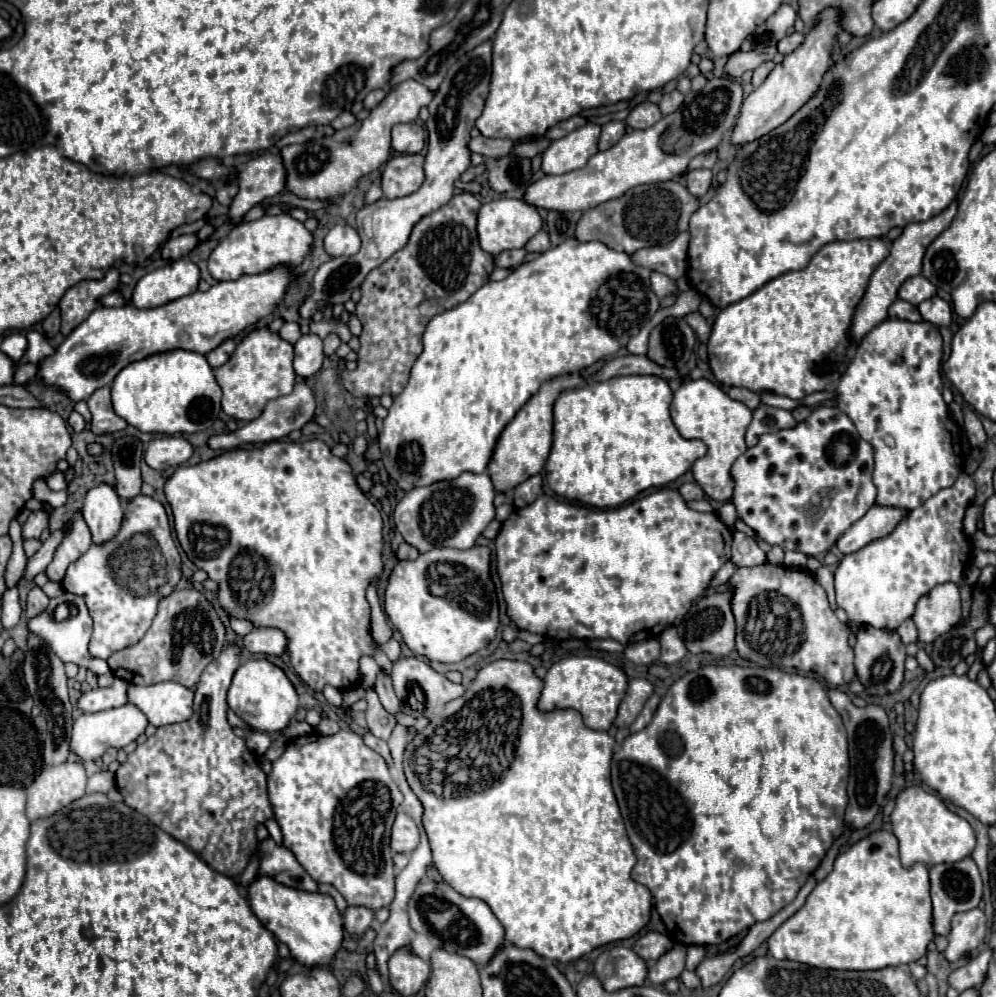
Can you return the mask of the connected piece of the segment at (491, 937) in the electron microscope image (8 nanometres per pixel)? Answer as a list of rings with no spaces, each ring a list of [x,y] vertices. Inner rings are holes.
[[[420,881],[408,901],[408,915],[410,927],[416,933],[426,935],[434,947],[464,955],[480,965],[484,965],[490,959],[490,953],[494,953],[494,949],[498,949],[498,945],[502,945],[504,941],[504,927],[500,925],[492,909],[482,899],[460,895],[444,881]]]

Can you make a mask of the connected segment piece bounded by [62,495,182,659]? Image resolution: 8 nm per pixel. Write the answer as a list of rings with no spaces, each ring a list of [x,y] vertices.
[[[136,495],[124,509],[120,531],[106,543],[90,549],[68,567],[68,581],[62,579],[64,591],[80,595],[86,601],[94,631],[90,653],[108,659],[112,653],[138,643],[150,629],[160,599],[168,597],[182,579],[182,559],[174,545],[168,515],[154,497]]]

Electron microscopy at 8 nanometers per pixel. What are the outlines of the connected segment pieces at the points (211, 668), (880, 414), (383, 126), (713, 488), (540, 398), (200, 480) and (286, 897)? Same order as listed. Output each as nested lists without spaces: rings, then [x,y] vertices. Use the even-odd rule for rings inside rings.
[[[228,645],[202,673],[190,721],[158,727],[116,771],[116,787],[124,803],[138,809],[154,825],[182,841],[216,871],[242,873],[254,853],[256,825],[272,817],[266,775],[226,721],[226,691],[240,665],[240,647]]]
[[[886,319],[882,321],[880,325],[876,325],[858,345],[856,349],[856,355],[850,363],[850,367],[846,369],[846,373],[842,375],[842,379],[838,381],[838,387],[836,387],[836,407],[846,413],[852,423],[856,425],[860,437],[864,441],[868,441],[872,447],[874,447],[874,459],[876,459],[876,467],[874,467],[874,485],[878,489],[878,495],[876,495],[876,505],[884,505],[884,507],[900,507],[900,509],[914,509],[918,507],[922,501],[926,501],[926,497],[932,497],[934,493],[938,493],[938,489],[944,489],[944,487],[950,487],[958,473],[962,471],[962,465],[964,465],[964,457],[962,457],[962,437],[960,437],[960,429],[958,425],[950,419],[950,413],[948,413],[948,405],[944,403],[942,399],[942,373],[940,373],[940,365],[942,365],[942,335],[940,335],[940,329],[928,321],[918,321],[918,323],[912,323],[912,321],[906,321],[906,319]]]
[[[414,79],[402,81],[394,87],[388,87],[386,97],[370,111],[368,119],[360,121],[356,127],[344,127],[330,137],[312,139],[302,145],[286,145],[280,151],[288,171],[286,189],[306,199],[328,199],[352,191],[360,177],[376,171],[388,159],[392,127],[396,123],[412,123],[434,95],[436,91]]]
[[[698,379],[686,381],[674,393],[674,401],[670,405],[670,415],[680,435],[686,439],[700,439],[706,443],[708,453],[692,465],[692,473],[704,493],[714,501],[728,501],[732,497],[734,481],[730,469],[734,461],[748,449],[744,443],[744,433],[752,421],[752,411],[740,403],[730,399],[718,385]]]
[[[570,373],[570,375],[562,375],[562,377],[556,377],[556,379],[542,383],[540,391],[534,397],[530,397],[528,403],[508,423],[508,427],[502,431],[502,435],[498,439],[492,461],[488,465],[488,473],[490,473],[490,479],[494,481],[496,491],[504,491],[504,493],[512,491],[518,483],[522,483],[528,477],[542,471],[542,467],[548,459],[550,447],[552,447],[552,407],[554,407],[554,401],[558,399],[558,395],[562,391],[582,387],[584,381],[586,379],[582,373]]]
[[[270,441],[270,443],[264,443],[262,447],[256,447],[256,449],[232,449],[232,451],[224,451],[222,455],[216,455],[208,461],[200,461],[196,465],[182,465],[168,477],[168,481],[164,485],[164,493],[166,493],[166,499],[172,507],[174,529],[176,529],[176,535],[178,535],[178,541],[180,541],[182,549],[194,561],[194,565],[204,569],[210,579],[220,583],[220,591],[218,591],[220,605],[232,617],[250,619],[250,621],[254,621],[256,627],[278,627],[278,629],[282,629],[288,635],[288,655],[292,659],[292,665],[294,665],[296,673],[314,691],[320,691],[324,685],[334,685],[336,689],[348,689],[360,679],[358,659],[362,655],[372,655],[374,653],[372,635],[370,635],[370,605],[366,601],[366,587],[368,587],[368,583],[378,581],[378,577],[382,573],[382,517],[380,517],[378,507],[374,503],[370,503],[370,499],[360,491],[360,487],[358,487],[358,483],[352,475],[352,469],[344,459],[334,457],[330,453],[328,445],[324,445],[322,441],[310,441],[306,445]],[[242,549],[250,549],[252,553],[262,555],[268,561],[270,571],[272,571],[272,589],[254,607],[238,603],[236,597],[230,593],[230,585],[228,585],[230,563],[234,561],[234,558]]]
[[[258,877],[250,887],[250,907],[262,925],[274,933],[274,937],[288,945],[296,963],[314,967],[328,965],[340,951],[344,939],[342,915],[330,895],[308,893],[292,887],[284,887],[270,877]]]

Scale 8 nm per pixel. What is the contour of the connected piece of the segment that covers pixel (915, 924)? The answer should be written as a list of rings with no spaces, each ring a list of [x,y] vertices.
[[[874,831],[842,851],[832,873],[820,881],[808,895],[806,905],[784,921],[768,939],[768,951],[776,959],[790,959],[820,969],[884,969],[918,961],[926,955],[928,943],[934,939],[930,903],[928,867],[922,863],[904,869],[898,857],[898,839],[892,831]]]

